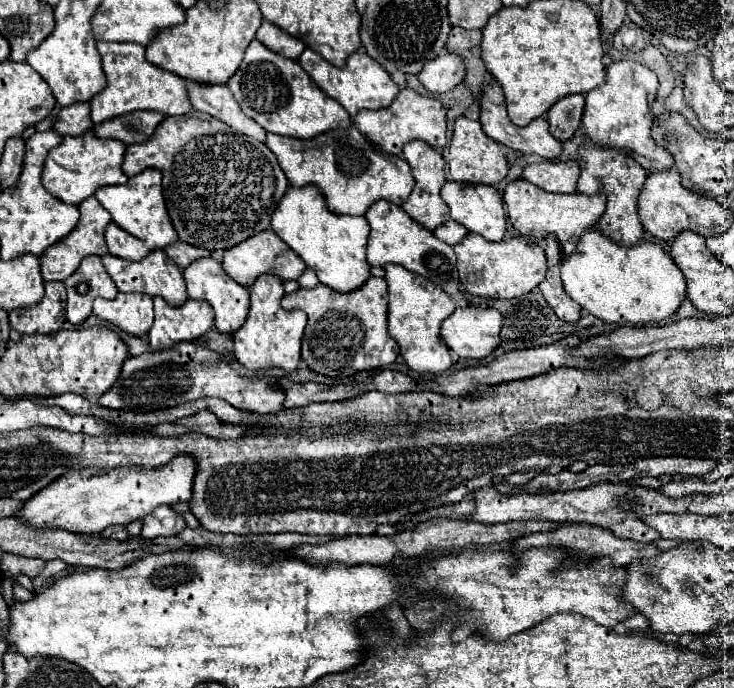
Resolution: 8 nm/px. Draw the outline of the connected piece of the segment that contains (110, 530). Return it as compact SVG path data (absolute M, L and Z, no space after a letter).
M113 525L113 527L107 527L101 535L103 535L105 539L119 539L119 541L129 539L129 531L127 531L125 525Z

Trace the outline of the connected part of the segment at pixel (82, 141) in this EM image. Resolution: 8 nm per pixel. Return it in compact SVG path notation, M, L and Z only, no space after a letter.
M93 129L79 137L65 137L61 145L49 151L45 159L45 169L43 169L43 185L45 189L65 201L79 205L87 197L95 193L95 189L105 187L105 185L121 185L129 177L123 173L123 157L125 157L125 145L115 139L99 139L95 137Z

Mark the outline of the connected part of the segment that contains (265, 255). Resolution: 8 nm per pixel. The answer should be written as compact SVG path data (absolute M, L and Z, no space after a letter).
M265 229L263 233L257 233L255 237L249 237L241 245L235 245L235 249L227 249L225 255L223 255L223 269L235 281L239 281L239 285L247 287L247 285L253 285L253 281L263 273L273 273L273 275L281 277L283 281L297 279L305 271L305 263L291 247L287 247L287 243L275 231Z

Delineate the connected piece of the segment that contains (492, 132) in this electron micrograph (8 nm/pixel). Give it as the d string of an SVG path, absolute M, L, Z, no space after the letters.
M491 81L491 83L483 85L479 107L481 107L481 119L479 121L483 123L483 131L491 139L495 139L495 141L499 141L499 143L503 143L503 145L507 145L515 151L521 151L525 155L539 155L539 157L545 157L545 159L555 159L555 157L561 155L561 143L549 133L549 123L543 117L533 119L527 127L517 127L517 125L511 123L511 119L507 115L507 109L505 109L505 95L503 95L503 89L501 89L499 83Z

